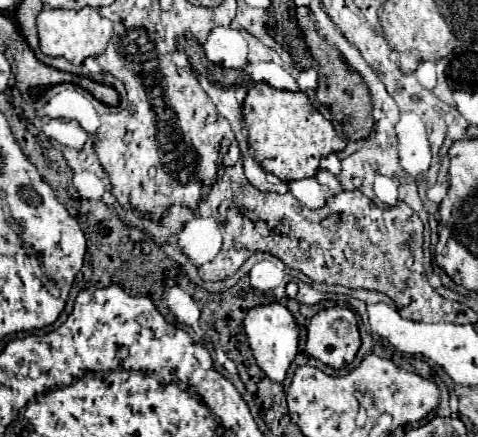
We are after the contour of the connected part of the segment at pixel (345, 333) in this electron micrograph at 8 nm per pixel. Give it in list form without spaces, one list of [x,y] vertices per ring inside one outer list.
[[[345,306],[327,308],[327,310],[317,312],[311,318],[311,324],[307,330],[307,346],[305,346],[311,358],[317,358],[325,366],[331,366],[331,368],[343,368],[345,364],[353,362],[359,346],[361,346],[361,336],[357,330],[357,318],[349,308]]]

